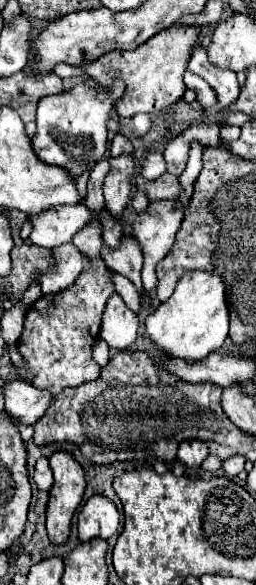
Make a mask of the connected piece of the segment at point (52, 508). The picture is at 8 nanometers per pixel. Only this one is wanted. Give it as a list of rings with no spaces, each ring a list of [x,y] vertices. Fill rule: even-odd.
[[[55,452],[49,464],[55,474],[55,484],[47,502],[47,534],[53,544],[65,544],[71,518],[83,500],[85,478],[79,462],[67,452]]]

